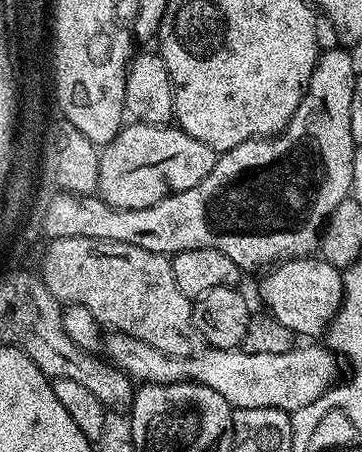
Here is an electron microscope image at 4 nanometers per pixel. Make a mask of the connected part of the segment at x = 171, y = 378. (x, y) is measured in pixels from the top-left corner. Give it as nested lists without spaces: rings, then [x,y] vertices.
[[[111,333],[105,339],[105,355],[119,370],[127,372],[132,380],[143,383],[194,381],[209,385],[209,389],[217,389],[217,393],[221,393],[221,397],[225,397],[225,401],[229,401],[235,409],[281,409],[293,413],[305,405],[313,405],[313,401],[317,401],[327,390],[334,387],[340,378],[340,360],[326,345],[296,345],[289,353],[204,349],[198,355],[181,359],[161,353],[151,345],[137,341],[135,337]]]

